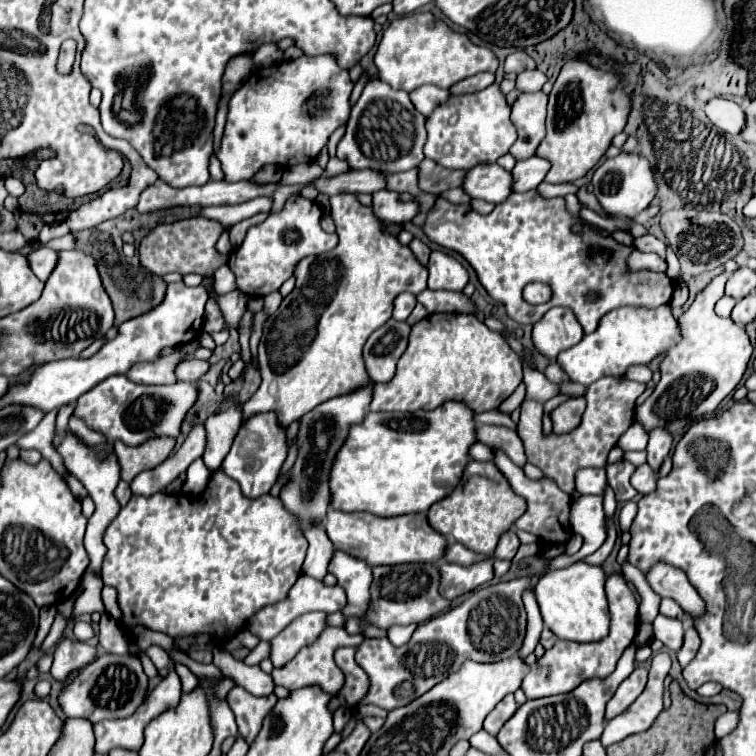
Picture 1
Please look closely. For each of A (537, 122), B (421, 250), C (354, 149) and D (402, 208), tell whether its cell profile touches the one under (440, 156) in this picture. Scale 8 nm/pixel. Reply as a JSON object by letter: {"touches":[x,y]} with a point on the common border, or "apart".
{"A":{"touches":[515,128]},"B":"apart","C":{"touches":[426,137]},"D":"apart"}

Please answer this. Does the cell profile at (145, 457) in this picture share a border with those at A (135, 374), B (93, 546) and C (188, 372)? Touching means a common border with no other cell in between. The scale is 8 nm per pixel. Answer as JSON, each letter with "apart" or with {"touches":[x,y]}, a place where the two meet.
{"A":"apart","B":{"touches":[117,460]},"C":"apart"}

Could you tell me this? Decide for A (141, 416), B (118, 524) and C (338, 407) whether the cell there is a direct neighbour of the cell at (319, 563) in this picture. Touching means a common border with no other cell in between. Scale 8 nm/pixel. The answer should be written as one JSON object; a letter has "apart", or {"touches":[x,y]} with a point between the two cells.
{"A":"apart","B":{"touches":[306,550]},"C":{"touches":[311,525]}}

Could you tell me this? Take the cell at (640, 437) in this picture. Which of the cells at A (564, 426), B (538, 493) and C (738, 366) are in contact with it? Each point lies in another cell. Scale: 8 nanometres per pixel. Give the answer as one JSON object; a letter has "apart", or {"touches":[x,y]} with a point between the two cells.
{"A":"apart","B":"apart","C":{"touches":[642,426]}}

